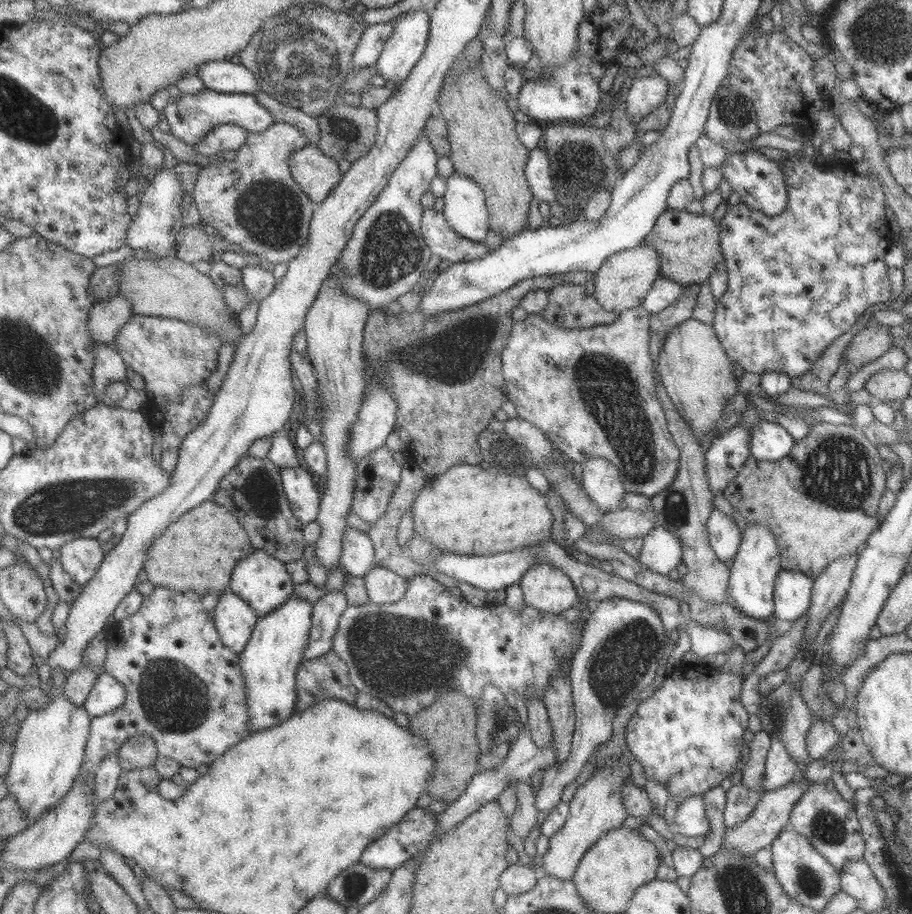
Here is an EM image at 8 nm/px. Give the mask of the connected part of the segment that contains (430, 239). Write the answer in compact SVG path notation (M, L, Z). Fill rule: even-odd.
M433 208L422 212L421 229L431 252L451 263L475 260L490 251L483 242L473 242L459 236L447 224L445 217Z

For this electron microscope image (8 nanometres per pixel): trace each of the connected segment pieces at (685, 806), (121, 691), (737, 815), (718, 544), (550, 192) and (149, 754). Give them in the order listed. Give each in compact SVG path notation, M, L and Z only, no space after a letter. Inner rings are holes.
M702 795L687 797L677 809L673 821L669 824L669 834L679 833L683 836L701 836L710 827L705 814Z
M101 672L84 708L92 717L102 717L126 704L127 689L113 674Z
M742 784L731 786L726 791L726 803L722 812L726 829L743 822L753 812L755 805L760 801L762 791L747 790Z
M712 509L706 524L708 544L719 561L729 564L737 554L741 534L734 520L721 510Z
M528 150L527 164L523 168L523 175L527 181L529 190L533 197L539 201L554 201L554 186L551 184L551 172L549 171L549 160L543 150Z
M144 734L131 737L118 752L123 770L154 766L160 757L157 743Z

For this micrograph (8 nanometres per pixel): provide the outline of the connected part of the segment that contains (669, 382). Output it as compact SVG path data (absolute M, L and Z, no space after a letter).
M689 318L689 320L684 320L681 324L673 326L663 339L656 361L656 372L659 375L660 383L697 440L702 434L713 430L717 422L725 419L725 417L721 418L721 410L723 410L725 403L729 402L727 397L732 396L733 398L737 393L736 388L739 377L735 377L731 373L731 360L719 344L711 324Z

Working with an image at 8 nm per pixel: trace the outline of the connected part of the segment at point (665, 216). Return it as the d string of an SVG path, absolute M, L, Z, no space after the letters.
M665 209L655 221L643 242L650 246L660 259L660 276L677 284L700 283L714 271L715 263L723 263L720 251L717 220L710 215L696 215L683 210Z

